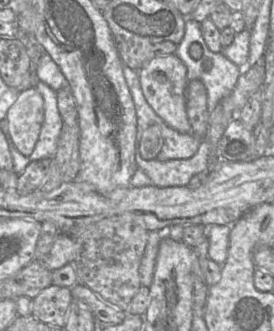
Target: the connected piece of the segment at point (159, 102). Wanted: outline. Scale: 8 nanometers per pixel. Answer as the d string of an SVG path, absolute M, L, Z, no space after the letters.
M174 53L156 56L138 70L143 95L155 113L170 127L191 133L191 124L186 109L187 67Z

